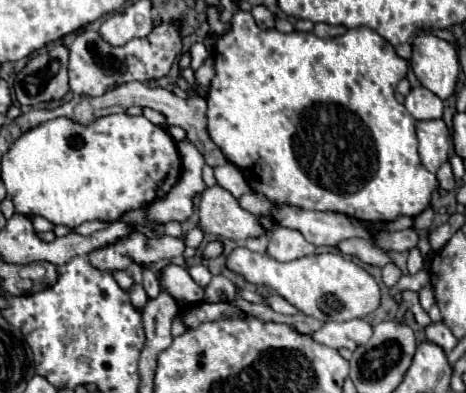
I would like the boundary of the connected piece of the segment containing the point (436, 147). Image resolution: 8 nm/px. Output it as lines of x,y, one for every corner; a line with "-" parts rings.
442,119
438,121
418,121
416,123
418,131
418,153
422,159
422,165
430,171
436,173
438,167
448,159
450,153
450,133
448,127

